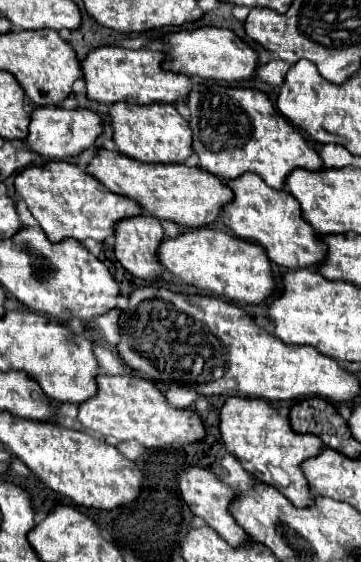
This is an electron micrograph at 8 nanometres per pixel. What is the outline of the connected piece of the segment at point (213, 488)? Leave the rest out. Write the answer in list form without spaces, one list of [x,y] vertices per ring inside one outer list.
[[[186,467],[180,477],[178,477],[178,487],[180,487],[180,497],[182,501],[190,507],[190,511],[198,517],[202,517],[224,541],[230,545],[240,545],[242,541],[248,539],[244,529],[234,521],[234,517],[228,513],[228,503],[236,495],[232,487],[220,483],[214,473],[202,469],[202,467]]]

